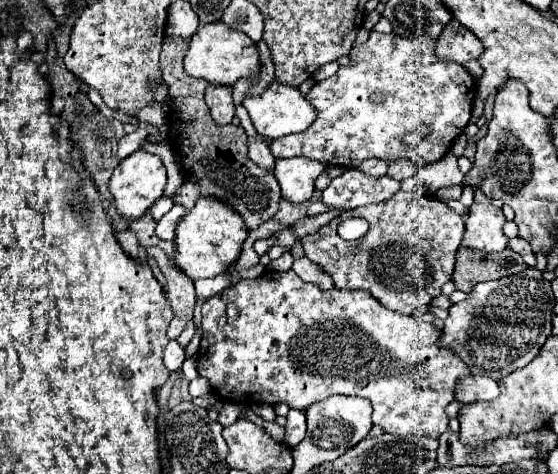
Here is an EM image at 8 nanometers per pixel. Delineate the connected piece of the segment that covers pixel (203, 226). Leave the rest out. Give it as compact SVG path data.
M200 197L196 205L180 219L176 227L176 265L190 277L190 279L204 279L216 277L228 265L232 265L242 251L242 243L248 235L244 219L232 211L228 203L216 197Z

